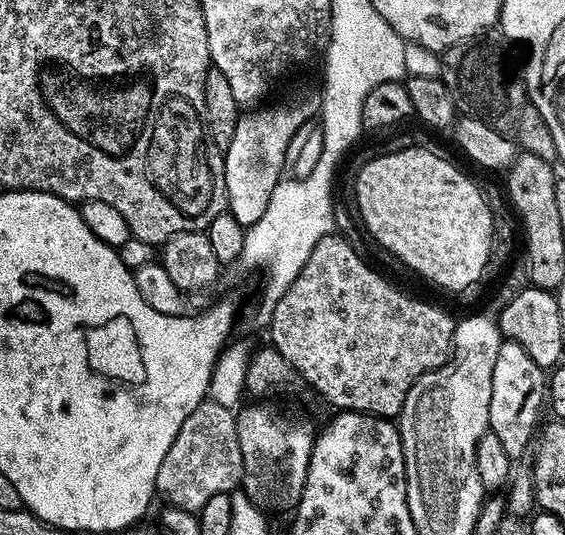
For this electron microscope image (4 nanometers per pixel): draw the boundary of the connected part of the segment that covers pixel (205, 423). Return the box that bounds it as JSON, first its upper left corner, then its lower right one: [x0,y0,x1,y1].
[156,400,242,512]

